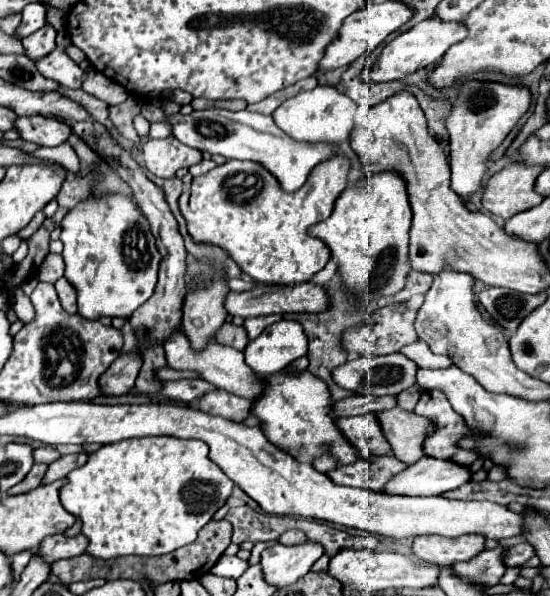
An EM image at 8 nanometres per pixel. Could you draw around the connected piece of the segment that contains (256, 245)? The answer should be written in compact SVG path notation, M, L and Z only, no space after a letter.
M338 153L334 159L314 167L314 173L298 191L286 193L260 163L234 159L194 177L190 193L180 197L180 211L194 241L216 243L226 249L256 283L304 283L330 259L326 243L310 237L308 227L330 217L334 201L348 185L348 173L350 157Z

